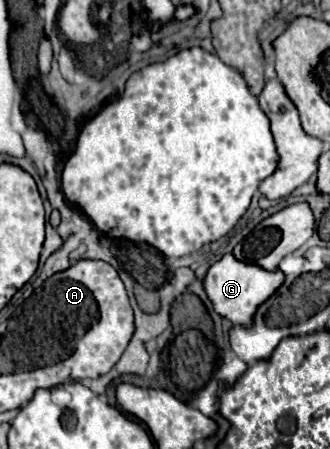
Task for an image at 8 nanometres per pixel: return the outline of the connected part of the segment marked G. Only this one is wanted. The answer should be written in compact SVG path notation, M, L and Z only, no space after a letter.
M226 253L220 261L216 261L208 269L202 285L218 315L226 317L234 325L244 325L244 323L252 323L252 311L256 311L256 307L264 303L264 299L268 299L268 295L272 295L282 281L284 275L280 271L260 271L260 267L240 263L234 259L232 253Z

